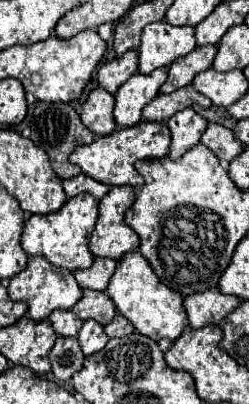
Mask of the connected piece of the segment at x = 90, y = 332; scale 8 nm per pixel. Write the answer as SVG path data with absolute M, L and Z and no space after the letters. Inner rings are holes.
M85 320L83 328L77 334L77 340L81 344L81 350L85 356L99 352L107 344L107 334L103 332L103 326L95 320Z

